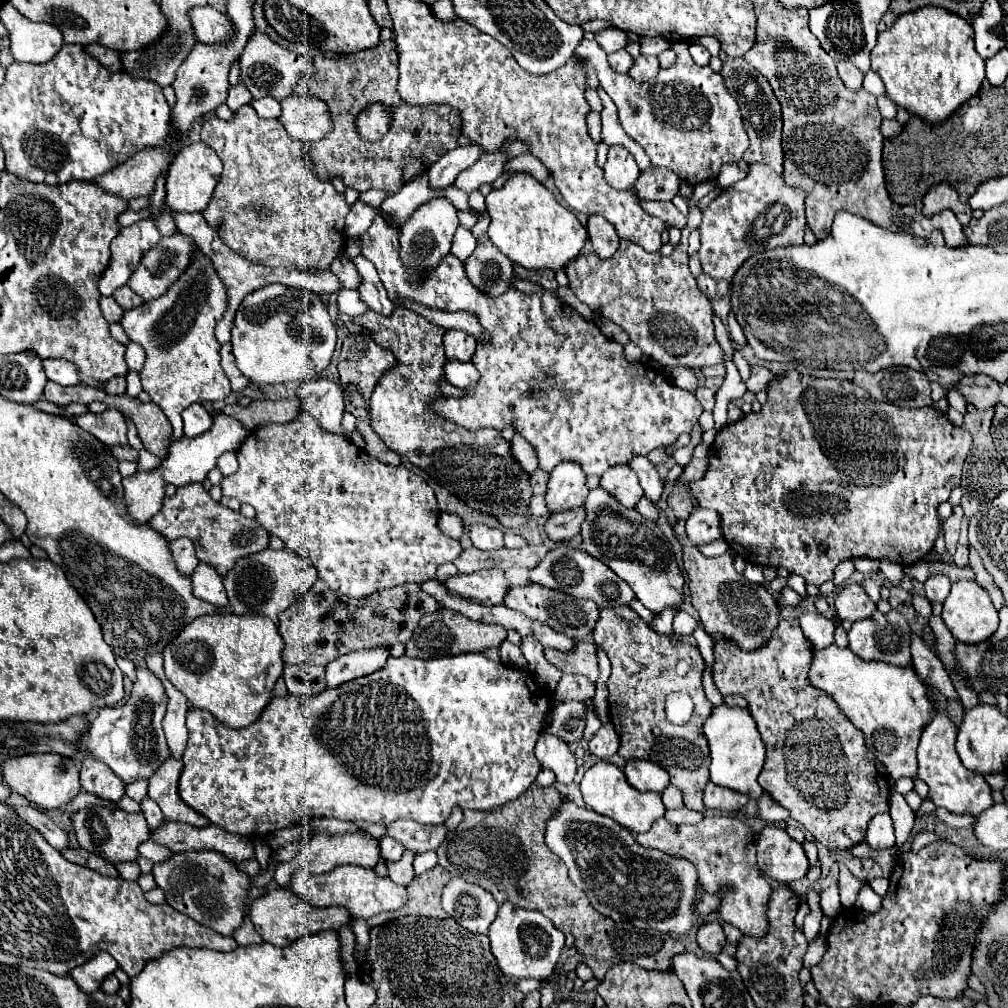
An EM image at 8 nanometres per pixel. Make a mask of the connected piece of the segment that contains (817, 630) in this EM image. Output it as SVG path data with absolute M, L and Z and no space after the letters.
M804 612L800 618L800 626L804 630L804 634L808 636L808 640L814 644L816 650L822 650L826 646L830 646L834 642L834 620L822 616L822 614L810 614Z

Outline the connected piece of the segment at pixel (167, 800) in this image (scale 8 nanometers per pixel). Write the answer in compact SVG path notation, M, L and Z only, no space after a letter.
M166 760L160 766L160 772L148 780L148 796L162 808L164 816L174 822L188 822L192 826L208 826L208 818L192 810L178 794L178 778L182 772L182 760Z

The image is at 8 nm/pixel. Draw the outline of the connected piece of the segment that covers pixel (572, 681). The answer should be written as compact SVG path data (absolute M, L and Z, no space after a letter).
M564 674L562 680L558 682L554 694L556 694L558 702L568 702L568 700L584 702L584 700L590 700L594 696L594 684L584 676Z

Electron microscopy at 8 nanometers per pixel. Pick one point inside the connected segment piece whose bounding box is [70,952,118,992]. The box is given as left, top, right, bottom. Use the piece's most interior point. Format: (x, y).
(89, 976)

